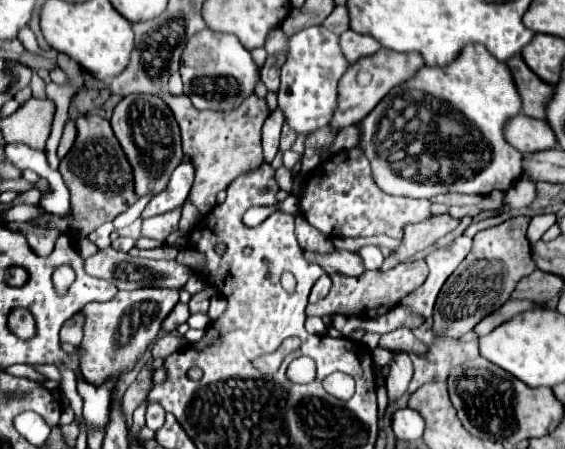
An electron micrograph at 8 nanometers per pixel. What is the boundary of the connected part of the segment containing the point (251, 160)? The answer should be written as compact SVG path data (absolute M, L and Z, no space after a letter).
M158 93L172 109L180 133L182 133L182 149L184 155L190 157L194 165L194 185L190 191L190 201L206 215L216 205L216 193L226 189L232 179L236 179L244 169L250 169L256 163L262 163L262 145L260 145L260 131L264 119L270 115L266 99L256 97L252 93L244 103L232 111L206 111L196 109L186 95L170 95Z

